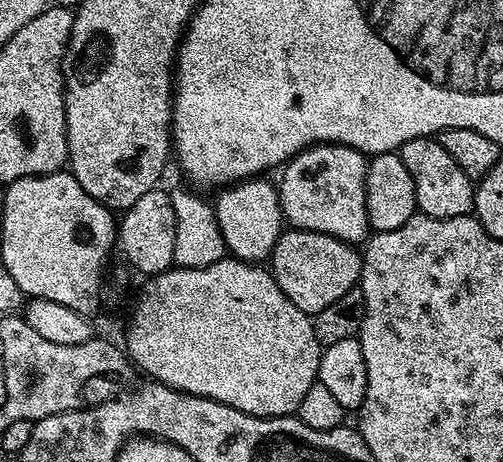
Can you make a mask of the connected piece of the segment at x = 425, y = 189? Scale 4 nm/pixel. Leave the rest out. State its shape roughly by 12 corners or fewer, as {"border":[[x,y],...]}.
{"border":[[434,136],[398,155],[422,216],[466,217],[475,185]]}

